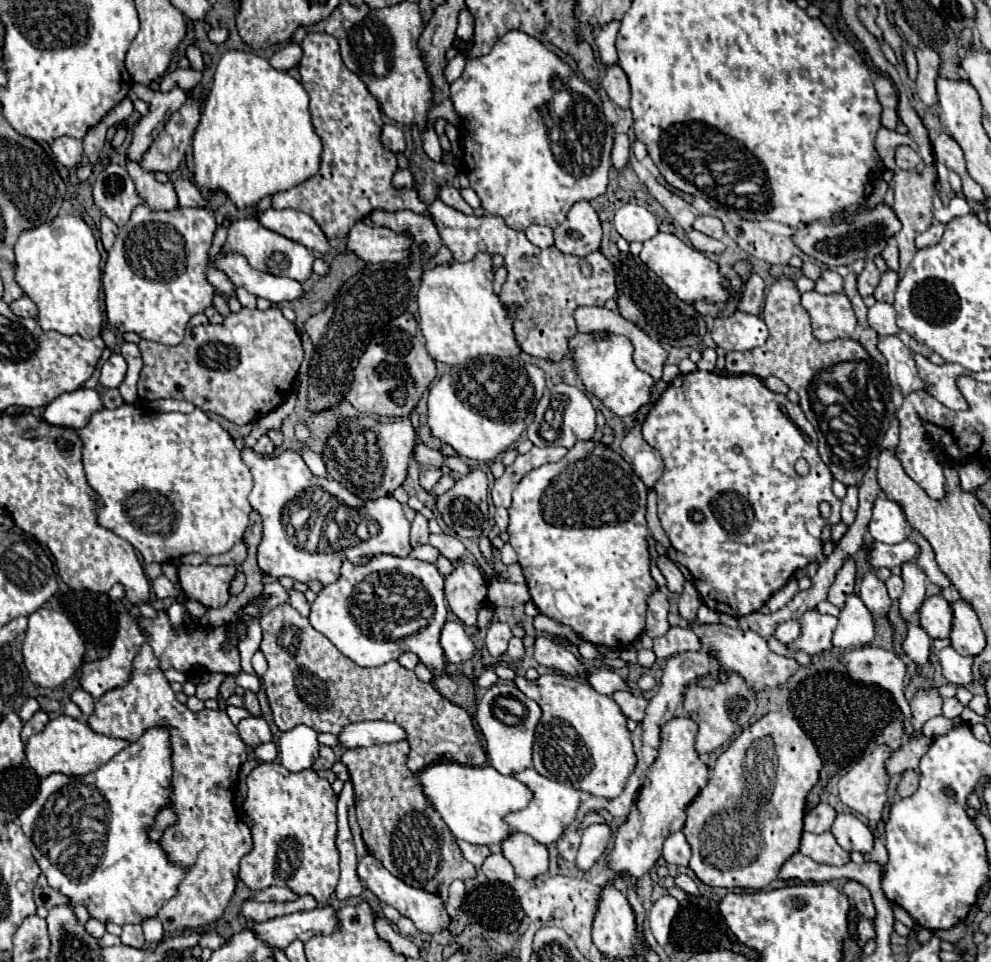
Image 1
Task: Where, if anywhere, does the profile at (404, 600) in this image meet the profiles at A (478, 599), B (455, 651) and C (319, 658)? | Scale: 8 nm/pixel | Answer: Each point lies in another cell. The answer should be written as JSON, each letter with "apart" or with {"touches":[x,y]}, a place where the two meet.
{"A":{"touches":[444,593]},"B":{"touches":[440,643]},"C":{"touches":[342,652]}}

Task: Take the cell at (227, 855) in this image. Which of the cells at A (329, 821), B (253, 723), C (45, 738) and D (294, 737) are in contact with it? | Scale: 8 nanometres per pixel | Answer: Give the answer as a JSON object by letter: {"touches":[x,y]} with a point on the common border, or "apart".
{"A":{"touches":[246,853]},"B":{"touches":[239,736]},"C":{"touches":[106,734]},"D":"apart"}

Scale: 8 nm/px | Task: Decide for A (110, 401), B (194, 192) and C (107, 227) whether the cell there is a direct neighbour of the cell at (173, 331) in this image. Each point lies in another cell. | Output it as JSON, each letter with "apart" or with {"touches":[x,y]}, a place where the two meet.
{"A":"apart","B":{"touches":[191,207]},"C":{"touches":[114,241]}}

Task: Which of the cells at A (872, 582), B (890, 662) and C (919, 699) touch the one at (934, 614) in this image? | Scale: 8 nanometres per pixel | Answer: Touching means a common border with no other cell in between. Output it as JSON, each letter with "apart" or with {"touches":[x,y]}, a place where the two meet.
{"A":"apart","B":"apart","C":"apart"}

